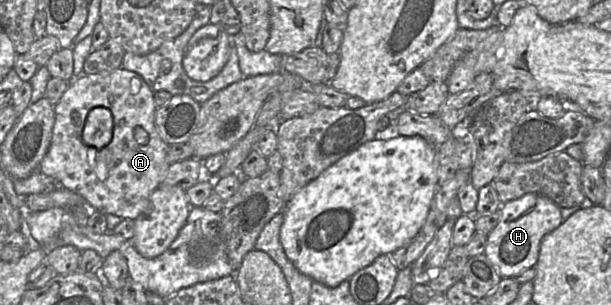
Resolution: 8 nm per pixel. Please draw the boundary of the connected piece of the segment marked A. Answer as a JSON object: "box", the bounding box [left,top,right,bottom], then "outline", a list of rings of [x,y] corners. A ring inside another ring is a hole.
{"box":[38,67,170,220],"outline":[[[122,67],[96,74],[87,75],[83,72],[68,82],[67,90],[54,106],[55,122],[52,139],[38,170],[60,186],[81,195],[91,210],[135,220],[148,206],[151,193],[163,183],[170,166],[167,161],[169,144],[160,138],[155,126],[157,107],[154,91],[138,73]],[[94,107],[108,108],[114,120],[112,139],[102,149],[88,146],[82,140],[88,113]]]}

